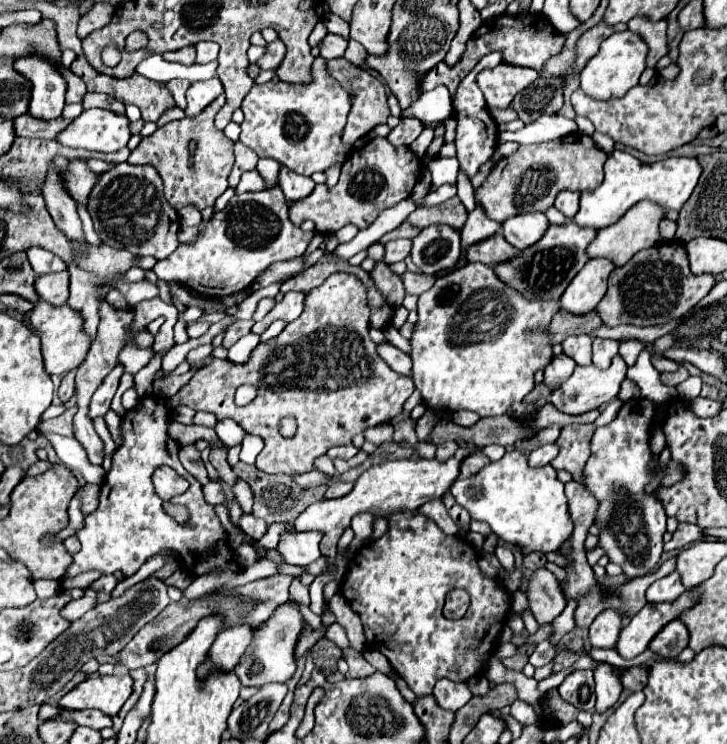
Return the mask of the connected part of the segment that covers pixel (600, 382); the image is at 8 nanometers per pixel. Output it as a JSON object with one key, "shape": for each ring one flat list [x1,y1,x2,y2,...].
{"shape":[[616,355,612,359,612,365,608,369,598,369,594,365,584,365,584,367,578,365,574,369,574,373,558,389,554,389,548,399,538,399,536,405,544,407,546,403,552,403,556,409,560,409,566,415,580,415,580,413,586,413,590,409,596,409,602,403,608,403,608,401,612,401,618,395,620,383,626,377,626,369,628,367,626,367,626,363,624,363,624,359,620,355]]}

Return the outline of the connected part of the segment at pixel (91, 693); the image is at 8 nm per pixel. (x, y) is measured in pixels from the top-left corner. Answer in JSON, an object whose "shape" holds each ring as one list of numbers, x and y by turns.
{"shape":[[98,673,90,675,86,681,76,685,72,691,68,691,60,701,60,709,68,711,82,711,82,709,98,709,106,713,108,717,114,717,124,701,132,693,132,677,124,675,110,675,102,677]]}

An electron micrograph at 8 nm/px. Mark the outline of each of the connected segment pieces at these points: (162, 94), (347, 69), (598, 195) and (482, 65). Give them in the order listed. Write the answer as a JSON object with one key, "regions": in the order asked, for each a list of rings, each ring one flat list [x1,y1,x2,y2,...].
{"regions":[[[76,57,70,69,72,69,72,73,76,73,76,75,86,83,88,91,108,93,108,95,116,97,116,99,122,101,122,103,132,103,132,105,136,105,136,107,140,109,144,121,158,121,160,115,162,115,164,111,176,107,174,97,172,97,172,93,166,89,164,83,150,81,150,79,138,75,138,73,134,73,134,75,126,77,126,79,116,79,116,77,110,77,110,75,102,75,102,73,98,73,98,71,96,71,88,61,86,61,86,57]],[[346,59,328,61,328,71,332,73,332,77,336,81,340,81,342,85,348,85,348,89,350,89,352,111,348,115,348,123,346,123,346,129,344,129,344,145,354,145,356,139,362,139,364,135,368,135,368,131,372,131,380,123,386,123,386,119,390,117,390,109,388,109,388,103,386,103,384,83,380,79,372,77,370,73,366,73,364,69,354,67]],[[612,151,604,165,602,185,592,191,580,193,580,211,576,213,574,221,584,227,602,229,616,223,632,205,636,205,642,199,650,199,658,205,664,205,666,209,680,211,692,195,692,189,700,179,700,173,702,167,698,167,698,161,694,157,668,157,664,161,644,165,626,151]],[[490,53,488,57,482,57,480,63,476,65,476,69,472,69,472,73,468,73,468,77,464,77,464,81,458,87,456,99,454,99,454,117,458,121,458,131,456,131,456,149,458,149,458,161,460,161,460,169,472,177,482,163,486,163,494,149,496,149,496,137,498,137,498,127,496,121,490,117,488,109,486,109,486,101,484,95,476,83,476,75,484,69,492,69,500,63,500,53]]]}

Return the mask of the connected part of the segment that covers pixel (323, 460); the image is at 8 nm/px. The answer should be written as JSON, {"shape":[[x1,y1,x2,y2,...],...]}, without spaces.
{"shape":[[322,455,322,457,318,457,316,461,314,461,314,465,316,465,316,469,318,471,322,471,322,473,326,473,326,475,336,475,336,469,334,469,334,463,332,463,332,459,328,457,328,455]]}

